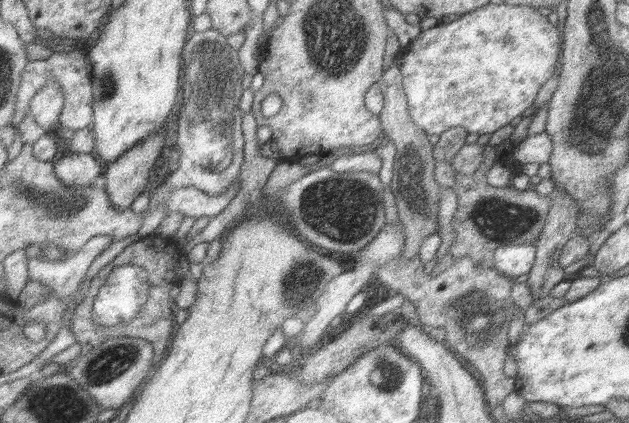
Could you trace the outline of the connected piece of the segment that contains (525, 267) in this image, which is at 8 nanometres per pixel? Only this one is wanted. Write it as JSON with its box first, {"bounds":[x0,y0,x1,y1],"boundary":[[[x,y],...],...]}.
{"bounds":[494,245,536,279],"boundary":[[[502,245],[494,251],[494,269],[504,275],[516,279],[518,275],[530,273],[536,257],[534,245]]]}

